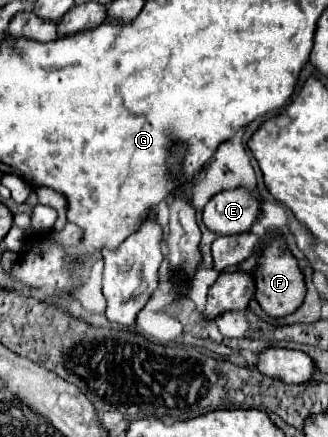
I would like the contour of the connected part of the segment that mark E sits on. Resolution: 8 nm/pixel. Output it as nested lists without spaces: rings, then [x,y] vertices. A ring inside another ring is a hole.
[[[236,188],[214,194],[204,206],[202,220],[214,234],[240,234],[248,232],[260,214],[256,194]]]

